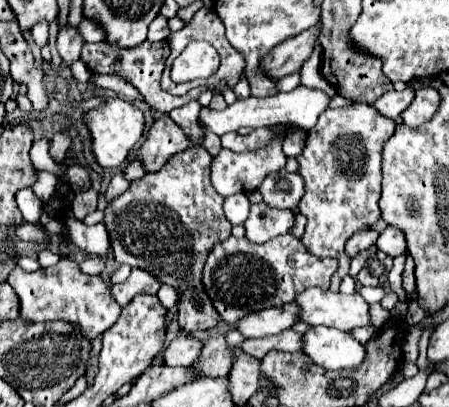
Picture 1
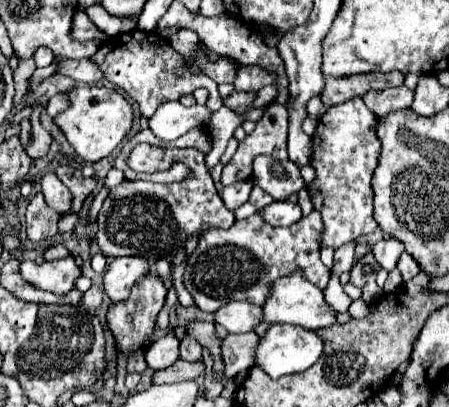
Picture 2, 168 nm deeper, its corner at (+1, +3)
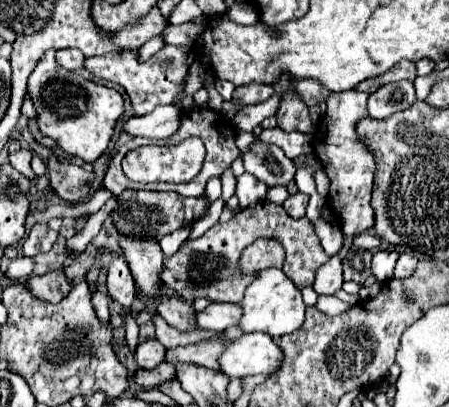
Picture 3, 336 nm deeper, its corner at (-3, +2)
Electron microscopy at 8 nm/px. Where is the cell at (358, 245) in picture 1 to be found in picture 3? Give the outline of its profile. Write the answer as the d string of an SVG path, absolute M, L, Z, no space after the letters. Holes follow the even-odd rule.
M331 257L325 265L319 267L315 281L313 281L313 291L317 295L335 295L335 291L341 289L343 283L343 267L339 257Z

